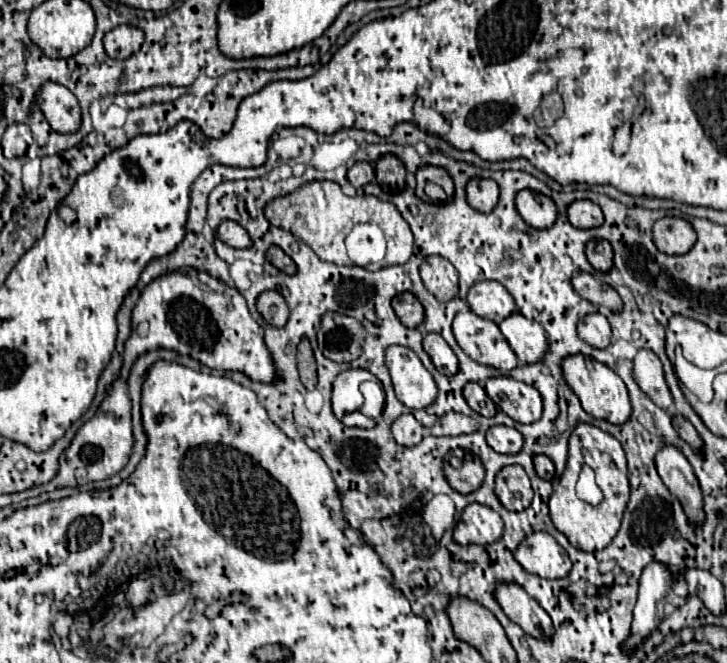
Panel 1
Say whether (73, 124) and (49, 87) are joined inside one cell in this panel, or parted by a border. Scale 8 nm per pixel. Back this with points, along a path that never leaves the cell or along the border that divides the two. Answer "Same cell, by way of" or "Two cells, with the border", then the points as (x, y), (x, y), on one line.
Same cell, by way of (57, 109)

